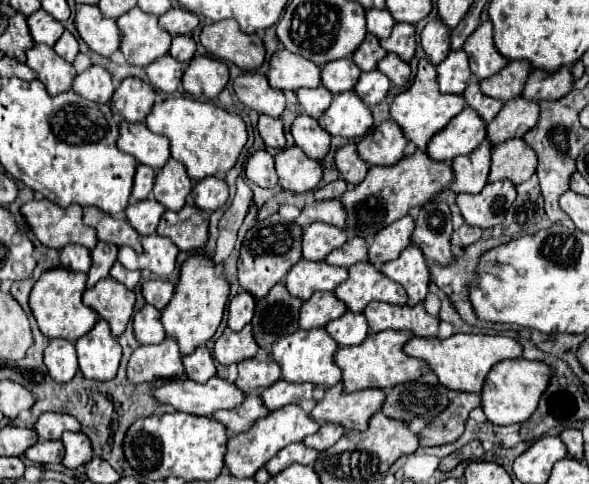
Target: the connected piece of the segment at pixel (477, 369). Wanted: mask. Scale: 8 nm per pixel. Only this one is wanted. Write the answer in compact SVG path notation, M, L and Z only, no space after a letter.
M458 333L450 339L436 339L436 337L414 337L406 343L404 351L410 357L420 357L430 363L432 371L438 379L454 389L454 391L482 391L482 383L490 369L504 359L518 359L522 357L522 345L504 335L474 335L474 333Z

